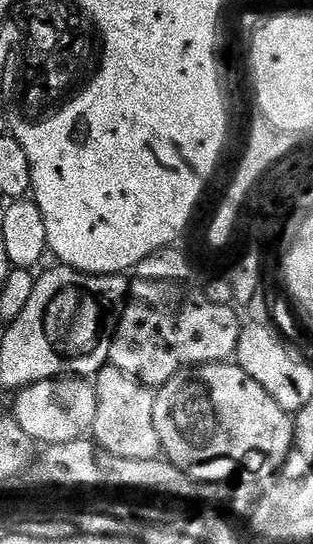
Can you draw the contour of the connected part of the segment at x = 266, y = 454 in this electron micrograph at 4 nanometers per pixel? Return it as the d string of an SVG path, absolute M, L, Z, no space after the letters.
M236 362L200 363L198 367L175 373L175 377L156 392L153 404L155 430L159 432L164 458L192 480L229 483L240 480L240 475L265 479L275 474L293 451L294 420L290 412L279 409L279 405L271 401L271 393L267 393L259 381L251 381Z

